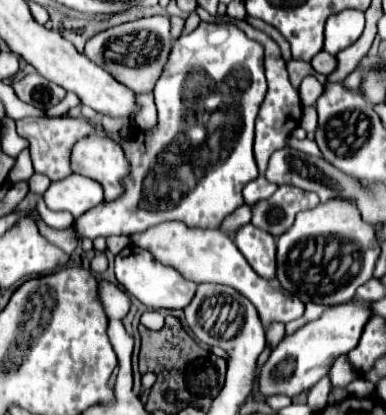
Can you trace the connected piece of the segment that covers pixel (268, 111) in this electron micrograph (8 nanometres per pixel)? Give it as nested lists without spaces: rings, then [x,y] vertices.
[[[232,21],[232,23],[238,25],[250,39],[262,43],[264,51],[266,51],[266,55],[264,55],[264,67],[266,67],[266,79],[268,79],[268,93],[266,93],[266,99],[262,101],[260,113],[256,117],[256,137],[254,137],[254,157],[256,157],[260,173],[264,173],[266,165],[268,165],[268,159],[270,159],[270,153],[274,153],[274,149],[286,147],[286,137],[298,127],[300,117],[302,117],[302,103],[300,103],[298,91],[288,81],[286,61],[282,59],[276,41],[272,41],[264,31],[254,29],[246,21]]]

